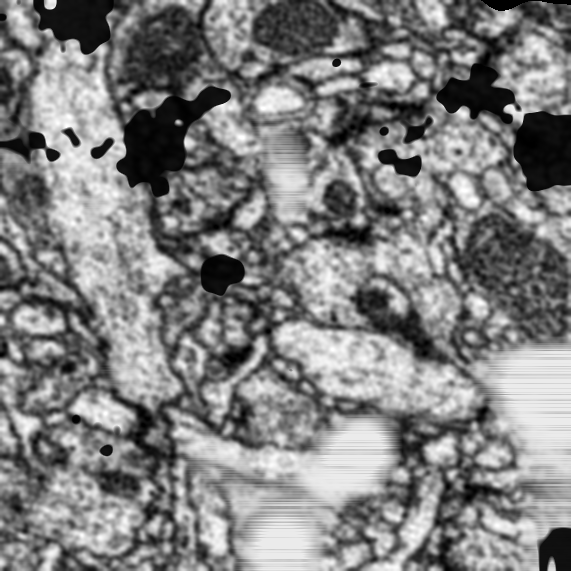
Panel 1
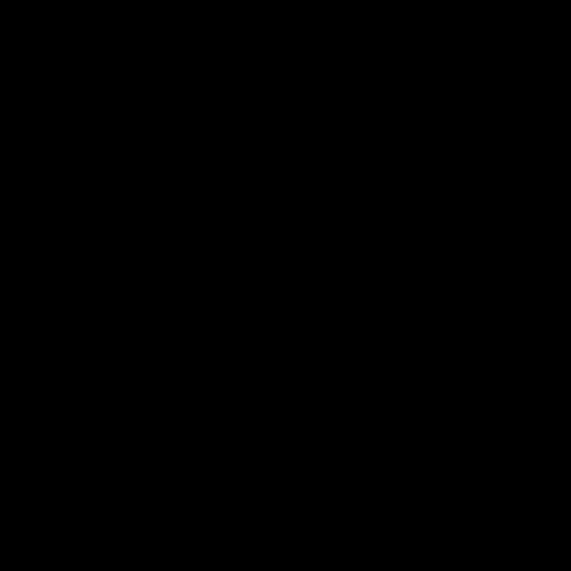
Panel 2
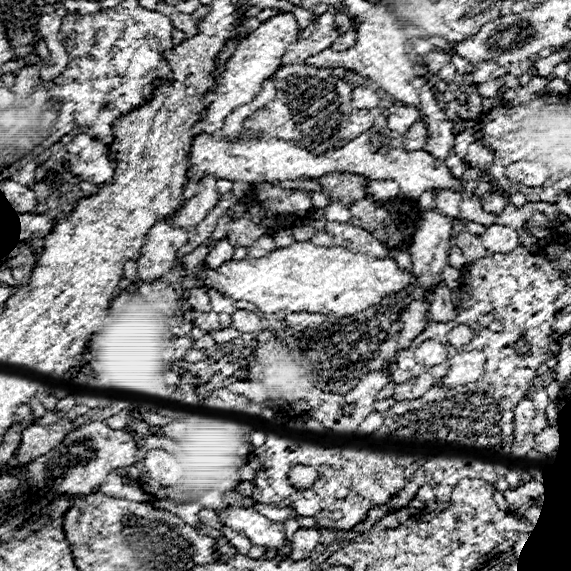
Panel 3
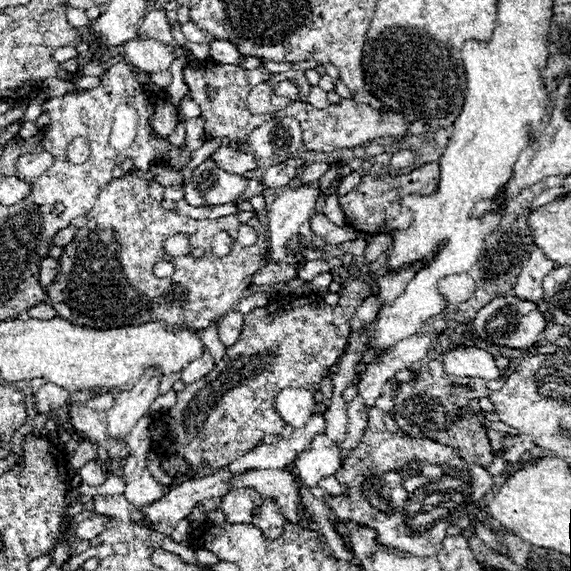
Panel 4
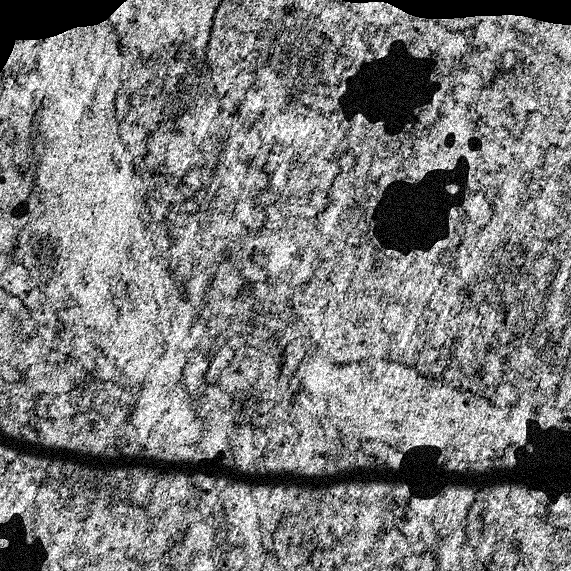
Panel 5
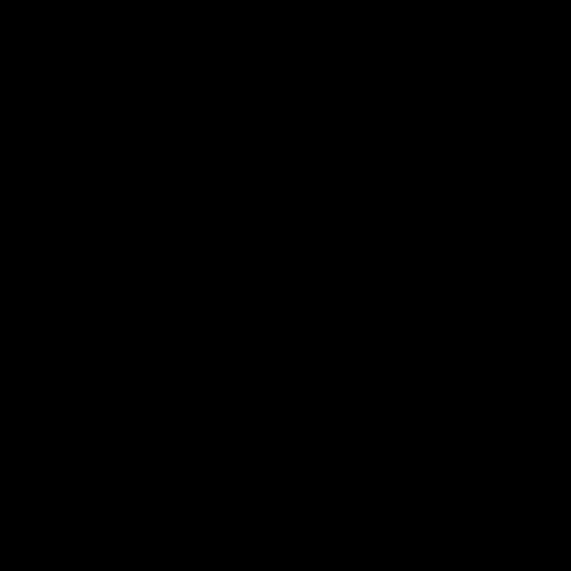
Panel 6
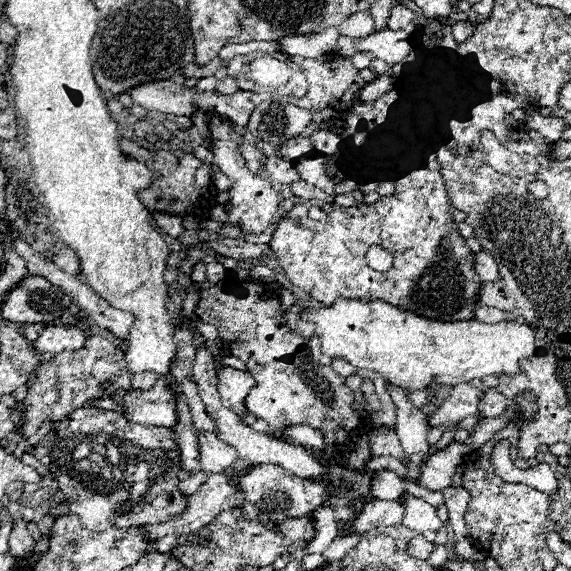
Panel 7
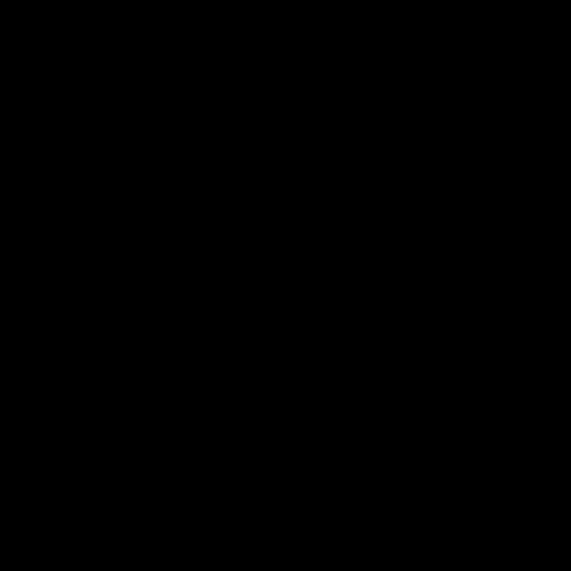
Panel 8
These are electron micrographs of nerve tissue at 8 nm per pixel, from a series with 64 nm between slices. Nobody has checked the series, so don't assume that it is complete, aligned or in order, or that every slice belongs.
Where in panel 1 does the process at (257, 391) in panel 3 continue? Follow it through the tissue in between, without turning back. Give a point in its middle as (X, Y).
(298, 234)

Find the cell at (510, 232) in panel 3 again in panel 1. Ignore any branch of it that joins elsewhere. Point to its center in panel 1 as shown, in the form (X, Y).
(496, 455)

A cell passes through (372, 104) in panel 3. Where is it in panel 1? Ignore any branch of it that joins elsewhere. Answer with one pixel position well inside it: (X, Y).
(326, 542)

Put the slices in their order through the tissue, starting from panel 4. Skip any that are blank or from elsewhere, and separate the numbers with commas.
4, 7, 5, 1, 3

